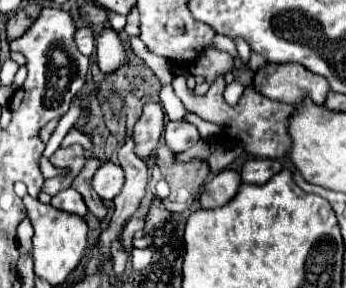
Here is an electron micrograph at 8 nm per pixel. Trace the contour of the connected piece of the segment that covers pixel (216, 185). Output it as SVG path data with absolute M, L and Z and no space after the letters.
M223 169L215 177L211 177L199 197L203 209L215 209L227 205L239 191L241 177L233 169Z

